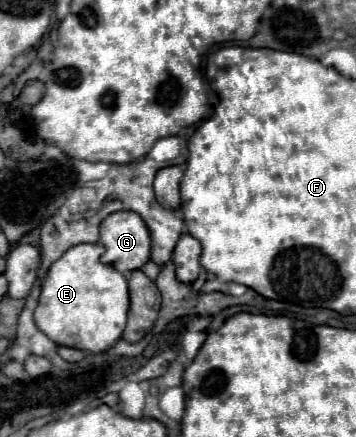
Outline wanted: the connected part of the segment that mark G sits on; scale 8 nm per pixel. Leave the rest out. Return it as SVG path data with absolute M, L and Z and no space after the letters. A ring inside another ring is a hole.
M137 212L109 214L101 222L99 244L105 246L101 262L111 264L119 272L139 270L151 258L151 236Z

